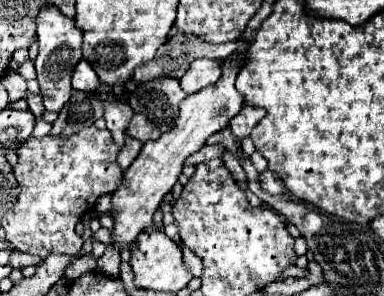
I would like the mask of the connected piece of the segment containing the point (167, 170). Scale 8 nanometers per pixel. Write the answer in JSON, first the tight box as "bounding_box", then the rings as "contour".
{"bounding_box":[111,43,249,253],"contour":[[[243,43],[241,49],[237,49],[233,55],[223,59],[219,83],[205,87],[201,93],[187,95],[179,105],[181,111],[179,111],[179,117],[177,117],[173,129],[163,133],[155,141],[143,143],[139,157],[125,169],[119,187],[111,193],[111,213],[113,213],[111,245],[119,253],[123,249],[133,251],[137,247],[137,235],[153,223],[153,215],[155,215],[159,203],[163,201],[163,197],[177,183],[185,159],[189,155],[193,155],[195,151],[199,151],[213,133],[225,129],[229,125],[229,121],[243,109],[243,105],[245,105],[243,95],[235,89],[235,79],[237,79],[237,73],[241,71],[241,67],[247,63],[247,51],[249,51],[249,43]]]}

